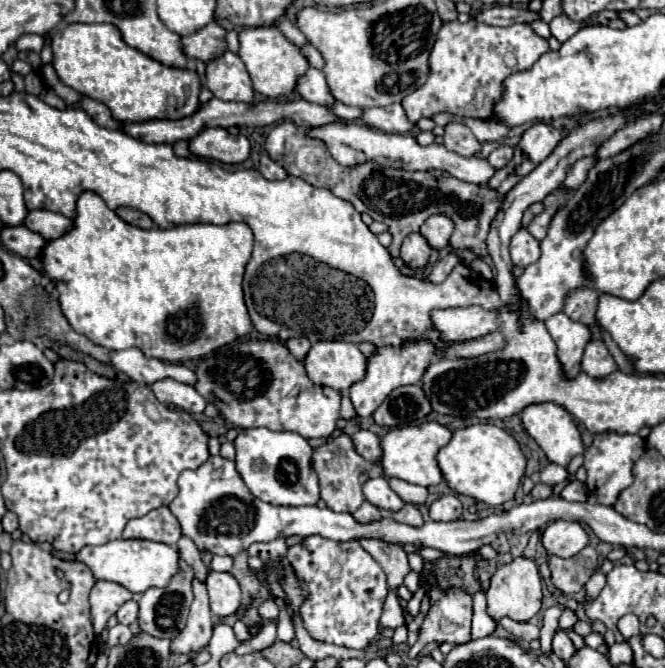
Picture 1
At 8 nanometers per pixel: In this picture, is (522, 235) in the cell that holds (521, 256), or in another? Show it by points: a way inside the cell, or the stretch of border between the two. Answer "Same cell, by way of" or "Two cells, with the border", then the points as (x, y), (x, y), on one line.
Same cell, by way of (522, 246)

